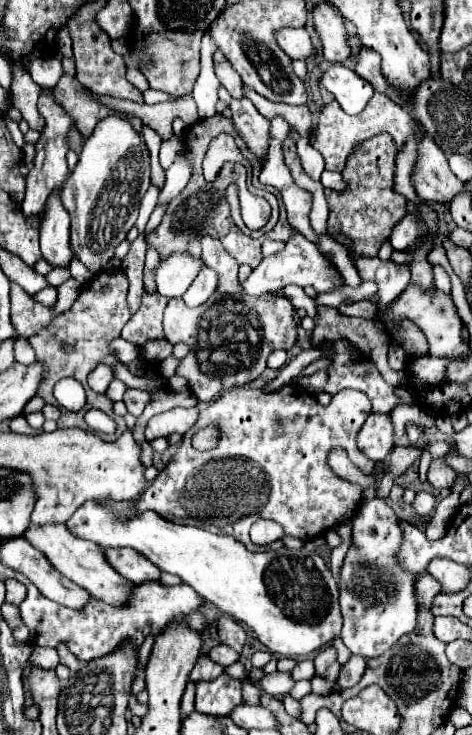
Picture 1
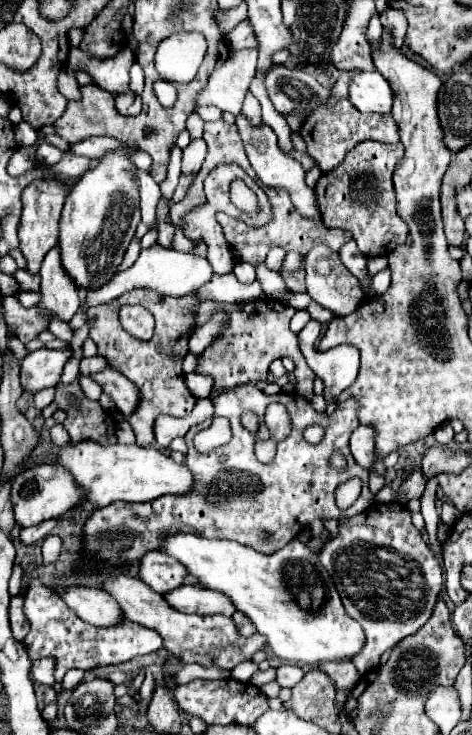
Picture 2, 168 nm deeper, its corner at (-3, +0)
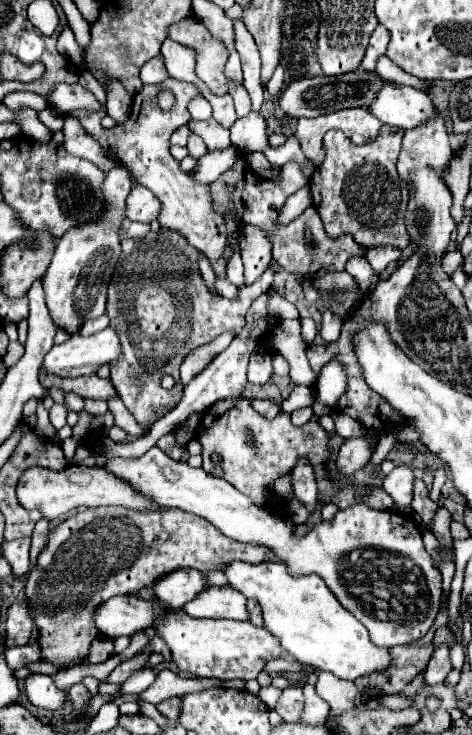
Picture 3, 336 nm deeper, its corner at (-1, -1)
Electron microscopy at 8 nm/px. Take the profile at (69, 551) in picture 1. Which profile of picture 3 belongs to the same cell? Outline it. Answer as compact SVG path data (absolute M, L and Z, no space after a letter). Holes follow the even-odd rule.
M184 611L168 613L154 625L156 633L168 643L178 669L210 679L250 681L264 669L270 659L284 657L280 641L264 627L232 619L194 619Z

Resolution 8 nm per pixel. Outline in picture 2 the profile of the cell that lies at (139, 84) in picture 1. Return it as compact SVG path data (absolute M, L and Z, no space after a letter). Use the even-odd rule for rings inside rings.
M134 62L134 66L130 68L130 90L140 94L144 88L144 72L142 68L138 66L138 62Z

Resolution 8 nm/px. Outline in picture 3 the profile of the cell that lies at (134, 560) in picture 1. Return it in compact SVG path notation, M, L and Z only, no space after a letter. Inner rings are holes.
M178 569L178 571L158 579L154 583L154 593L162 603L182 609L184 603L192 601L194 595L200 595L200 591L204 591L204 587L208 587L204 573L200 573L196 569Z

